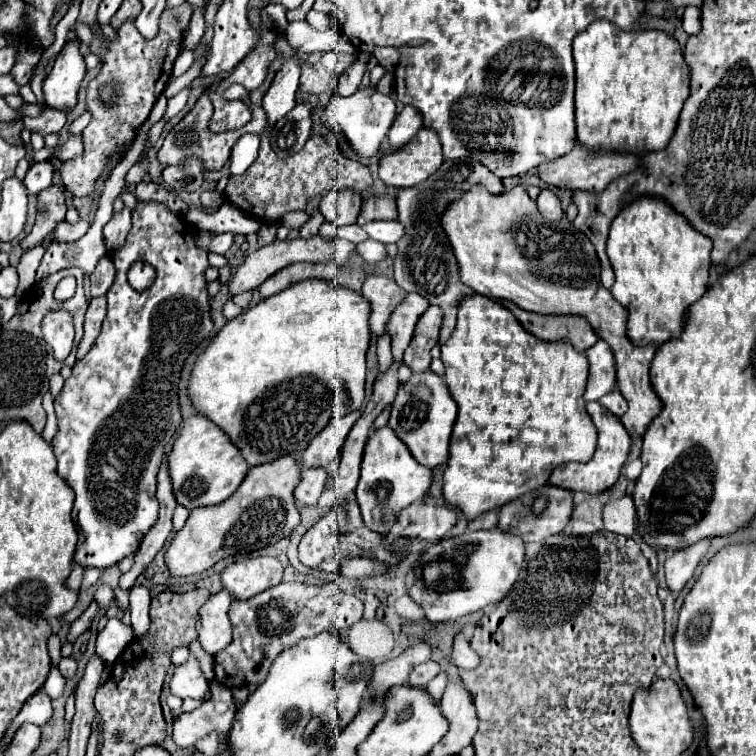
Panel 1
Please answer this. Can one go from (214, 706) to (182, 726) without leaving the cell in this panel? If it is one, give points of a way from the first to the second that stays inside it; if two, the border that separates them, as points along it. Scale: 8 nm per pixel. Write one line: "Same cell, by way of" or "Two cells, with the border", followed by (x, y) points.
Same cell, by way of (198, 714)

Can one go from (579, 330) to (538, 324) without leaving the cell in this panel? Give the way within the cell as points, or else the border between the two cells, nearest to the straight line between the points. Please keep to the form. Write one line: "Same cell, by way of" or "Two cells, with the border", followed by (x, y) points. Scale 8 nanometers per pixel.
Same cell, by way of (572, 326)

